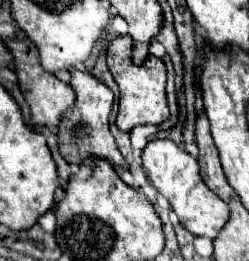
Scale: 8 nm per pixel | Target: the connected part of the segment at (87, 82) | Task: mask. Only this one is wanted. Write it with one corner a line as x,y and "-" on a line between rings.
72,69
72,89
76,93
76,105
64,115
60,127
58,127
58,143
60,143
60,153
62,157
70,163
70,165
80,165
86,157
100,157
110,161
110,165
114,167
114,171
118,175
124,175
130,167
126,163
126,159
122,157
120,149
116,147
116,141
110,133
110,125
108,125
108,117
112,111
112,103
114,103
114,93
110,91
110,87
106,87
102,81
98,81
94,75

